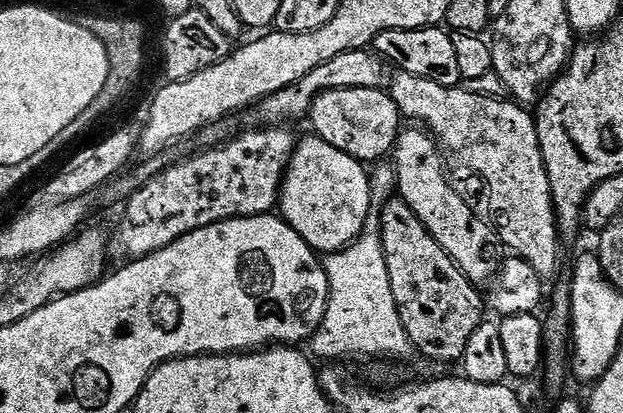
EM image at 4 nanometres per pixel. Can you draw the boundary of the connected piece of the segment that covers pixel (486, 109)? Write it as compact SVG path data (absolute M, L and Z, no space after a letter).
M396 71L391 77L389 91L397 102L400 117L409 119L422 126L435 137L444 149L452 148L455 152L463 152L471 168L479 172L481 179L487 183L491 191L491 204L503 215L507 225L501 228L501 239L514 255L521 257L545 282L559 272L563 264L563 244L559 223L555 220L555 207L549 186L549 174L545 170L545 158L541 154L541 142L537 134L535 117L526 107L520 106L510 98L498 100L495 96L482 96L479 92L470 92L470 87L446 88L437 86L437 82L429 82L429 78L417 78L413 74Z

